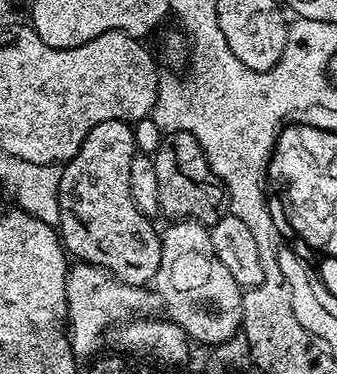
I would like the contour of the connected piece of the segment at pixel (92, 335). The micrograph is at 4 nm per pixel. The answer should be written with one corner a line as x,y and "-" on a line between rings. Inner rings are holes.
73,262
66,277
66,301
68,302
68,339
72,342
72,352
77,357
95,356
100,342
104,339
104,330
115,319
148,313
154,304
154,295
147,286
135,287
118,281
109,271
103,271
92,263

